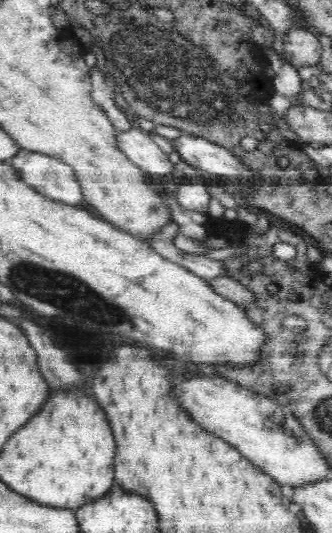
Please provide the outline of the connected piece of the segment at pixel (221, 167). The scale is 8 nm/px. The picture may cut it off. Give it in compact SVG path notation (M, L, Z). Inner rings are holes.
M181 133L175 139L175 153L187 161L187 169L205 169L231 181L246 178L250 170L228 149L208 139Z

